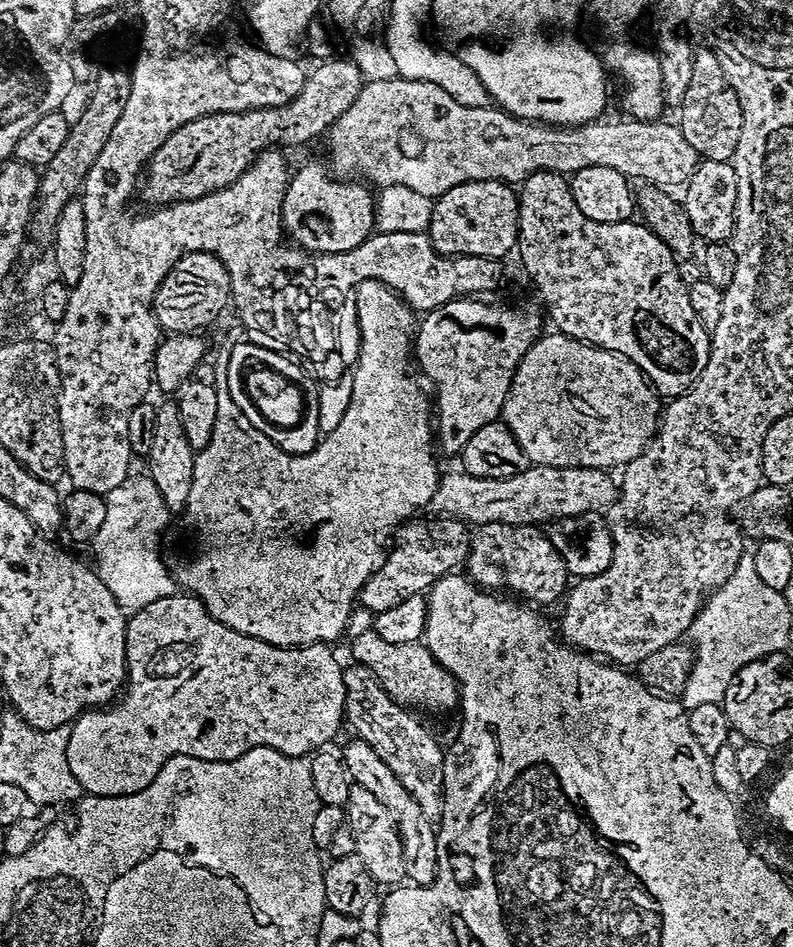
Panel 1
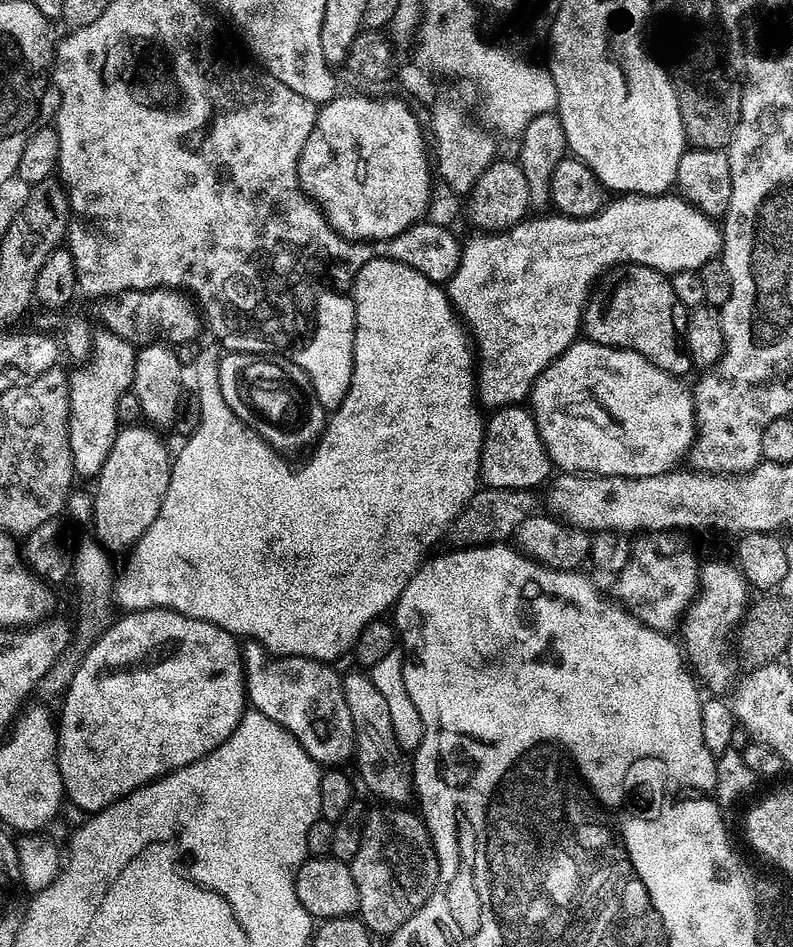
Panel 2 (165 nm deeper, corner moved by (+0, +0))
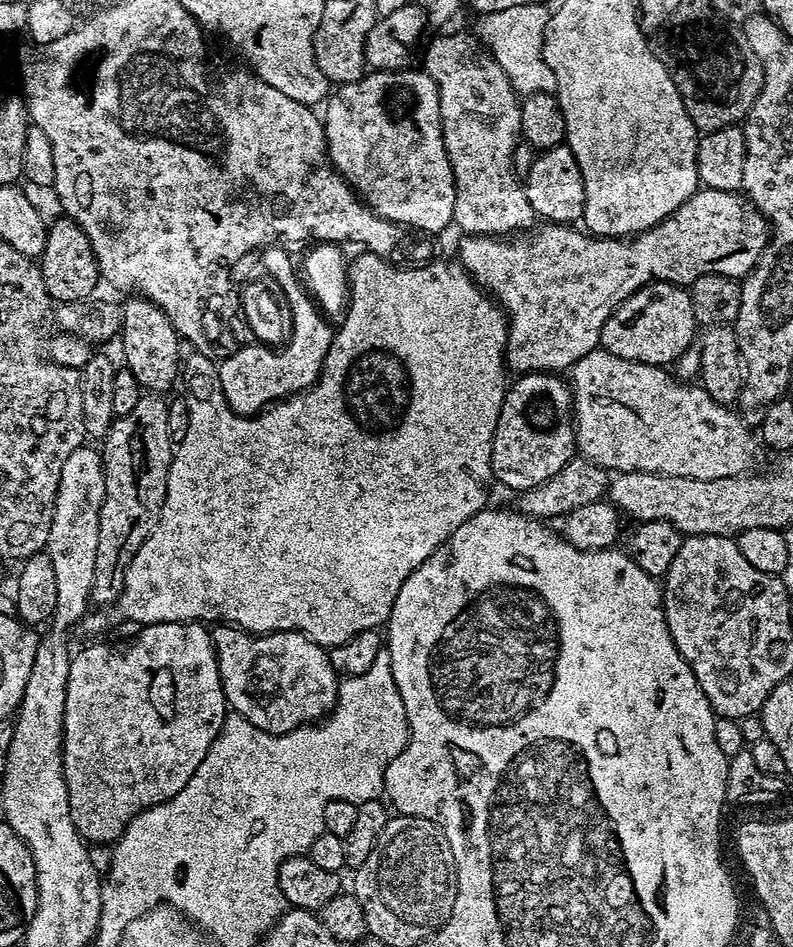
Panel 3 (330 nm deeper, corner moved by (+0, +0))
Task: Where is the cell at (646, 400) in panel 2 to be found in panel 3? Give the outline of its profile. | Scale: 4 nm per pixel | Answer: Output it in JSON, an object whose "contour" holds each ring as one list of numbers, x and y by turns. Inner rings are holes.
{"contour":[[597,350,586,354,586,358,578,358,578,362,573,364,570,369,570,387,572,390,572,406,570,409,571,415,574,417,574,431,576,434,576,447,578,449,579,455,585,460,594,462,598,466,608,469,609,473,619,474,621,472,657,472,663,476,677,476,678,478,694,478,695,480,713,480,714,478,730,478,731,476,742,476,753,471,752,463,756,460,756,444,758,448,758,440,754,435,753,429,752,432,739,420,738,417,732,413,732,410,729,410,725,405,714,402,714,398,710,398,710,394,706,394,706,390,702,387,697,386,692,382,685,382,683,379,677,378,671,371,665,370,663,367,654,365,654,364,639,364,633,360,627,360,626,358,618,358,614,354,603,350]]}

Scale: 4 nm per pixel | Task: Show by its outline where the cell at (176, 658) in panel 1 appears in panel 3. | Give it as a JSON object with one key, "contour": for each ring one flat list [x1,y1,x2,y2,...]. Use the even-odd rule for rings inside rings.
{"contour":[[189,622,186,624,146,624,139,629,140,632,136,636,136,640,128,640,125,644,96,644,100,642,92,642,89,648,84,648,80,653,72,656,72,665,70,666,70,676,66,682,66,706,64,707,64,777,66,778,66,790,68,791,68,801,70,802,70,818,74,818,74,826,79,836,83,836,85,841,91,842,93,845,105,844,111,845,126,830,126,826,140,812,144,812,148,808,153,808,156,804,166,802,170,798,174,798,174,794,178,794,178,790,182,790,182,786,186,786,186,782,190,782,190,778,194,774,194,770,198,770,198,766,202,766,202,758,206,758,206,750,210,750,210,746,214,742,214,738,218,738,218,734,224,725,224,717,226,715,226,701,224,699,224,687,222,686,222,678,218,670,218,658,216,651,212,645,211,631,203,623]]}

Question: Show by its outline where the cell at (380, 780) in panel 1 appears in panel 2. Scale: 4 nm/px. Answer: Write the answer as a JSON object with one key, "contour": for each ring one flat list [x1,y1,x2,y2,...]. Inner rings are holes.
{"contour":[[255,642,245,643,242,655,246,696,255,711,285,728,317,765,340,766,343,760,355,757,354,718,350,718,350,706,346,706,341,673,336,673,331,663,305,656,270,658,265,648]]}

